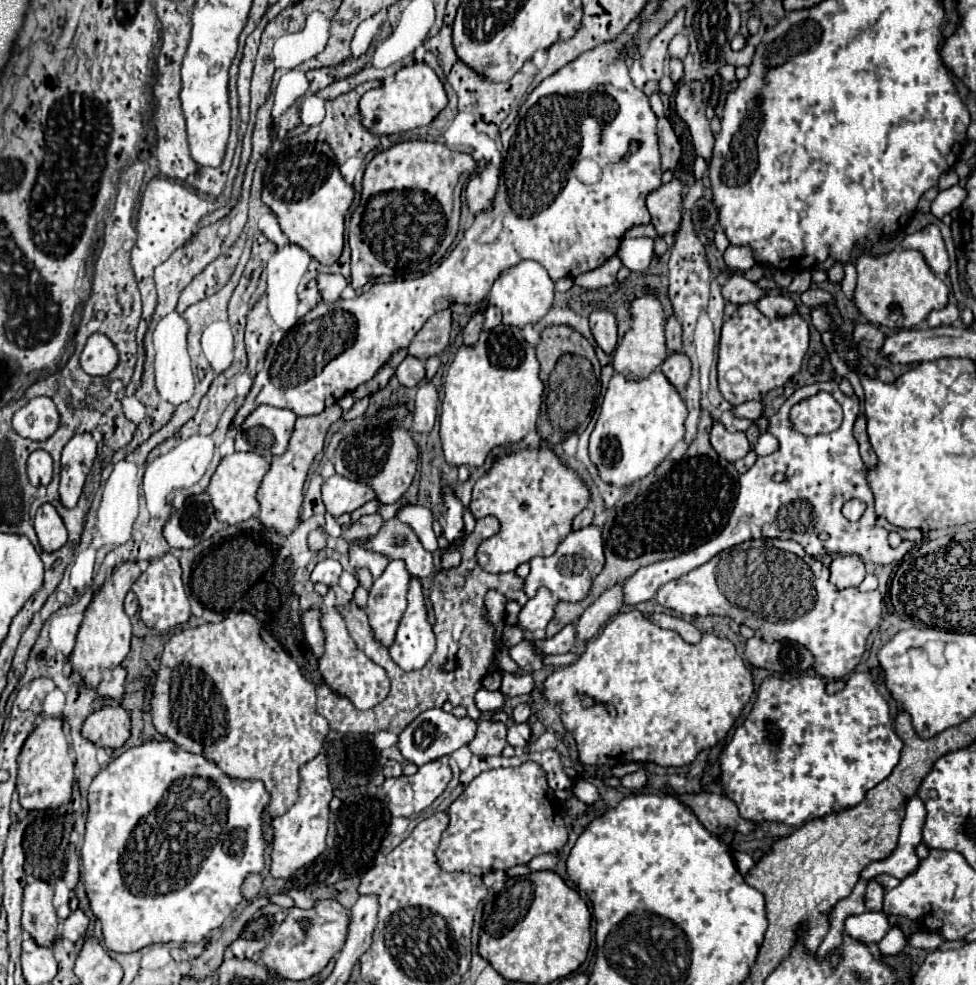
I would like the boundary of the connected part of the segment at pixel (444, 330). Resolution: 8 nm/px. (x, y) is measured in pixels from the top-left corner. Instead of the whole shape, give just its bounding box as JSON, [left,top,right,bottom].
[408,310,450,360]

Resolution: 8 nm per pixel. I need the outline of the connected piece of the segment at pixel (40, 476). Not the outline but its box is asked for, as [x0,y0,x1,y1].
[28,450,52,486]

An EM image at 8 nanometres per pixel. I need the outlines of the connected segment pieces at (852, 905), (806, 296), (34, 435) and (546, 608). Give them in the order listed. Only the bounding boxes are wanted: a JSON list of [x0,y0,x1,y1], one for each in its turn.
[[818,880,868,952],[800,288,832,308],[12,396,58,442],[518,588,556,632]]

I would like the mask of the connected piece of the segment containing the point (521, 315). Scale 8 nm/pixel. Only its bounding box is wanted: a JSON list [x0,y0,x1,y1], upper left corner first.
[488,260,554,328]

